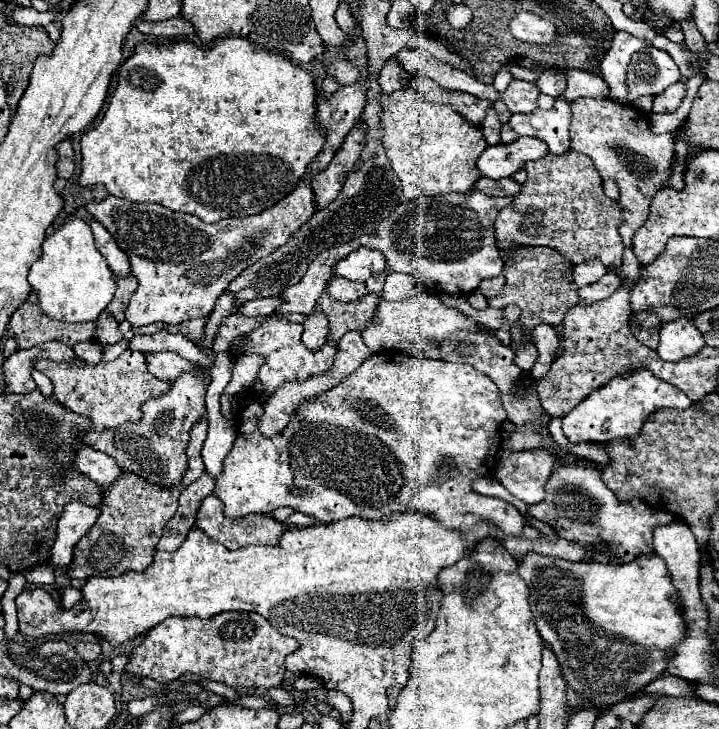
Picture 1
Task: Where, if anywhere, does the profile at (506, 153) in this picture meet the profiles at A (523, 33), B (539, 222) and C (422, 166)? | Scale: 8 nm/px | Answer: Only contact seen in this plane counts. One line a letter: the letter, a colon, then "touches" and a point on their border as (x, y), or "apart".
A: apart
B: touches (535, 159)
C: touches (477, 159)

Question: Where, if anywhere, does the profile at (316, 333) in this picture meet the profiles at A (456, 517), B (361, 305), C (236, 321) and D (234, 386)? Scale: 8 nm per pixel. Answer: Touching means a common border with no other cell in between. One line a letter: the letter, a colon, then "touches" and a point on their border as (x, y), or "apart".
A: touches (306, 346)
B: touches (327, 322)
C: apart
D: apart

